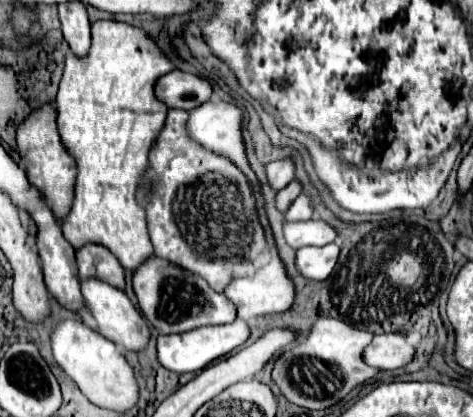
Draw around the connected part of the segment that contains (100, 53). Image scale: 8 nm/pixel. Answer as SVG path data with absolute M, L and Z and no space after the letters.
M99 20L91 26L93 48L85 60L77 60L73 54L67 54L65 72L59 84L57 94L57 128L61 136L61 144L75 158L77 180L75 180L75 198L71 210L65 218L61 218L63 236L79 248L87 242L97 242L107 246L123 268L133 272L137 264L143 264L151 254L153 246L149 240L145 210L135 202L135 188L141 172L147 168L147 152L165 122L165 104L161 104L153 94L153 84L159 76L173 70L173 64L161 54L155 42L145 36L143 30L115 22L115 20Z

